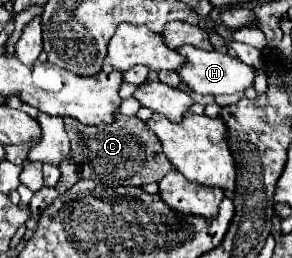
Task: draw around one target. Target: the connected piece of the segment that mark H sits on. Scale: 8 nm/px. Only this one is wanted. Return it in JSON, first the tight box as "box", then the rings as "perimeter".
{"box":[176,45,254,95],"perimeter":[[[184,45],[178,49],[178,53],[186,59],[182,67],[176,69],[180,81],[194,93],[200,95],[232,95],[238,91],[244,91],[252,87],[254,79],[254,69],[240,59],[232,59],[228,53],[218,53],[218,51],[202,51],[192,45]]]}

